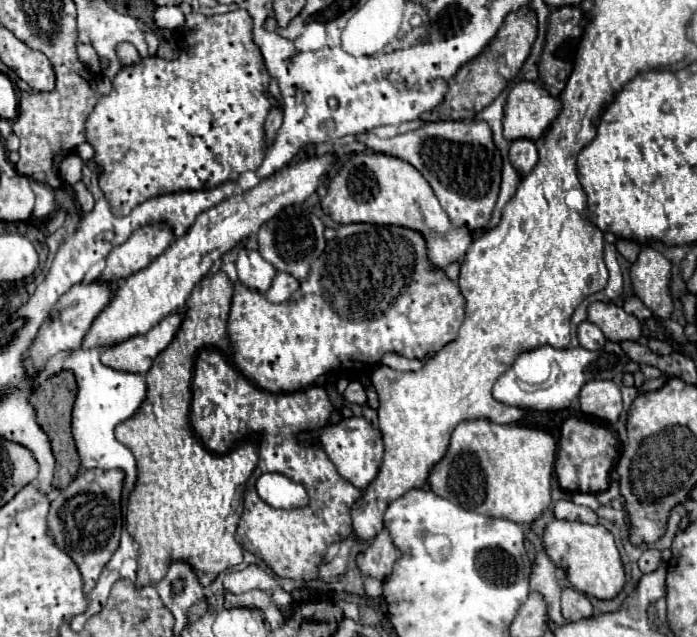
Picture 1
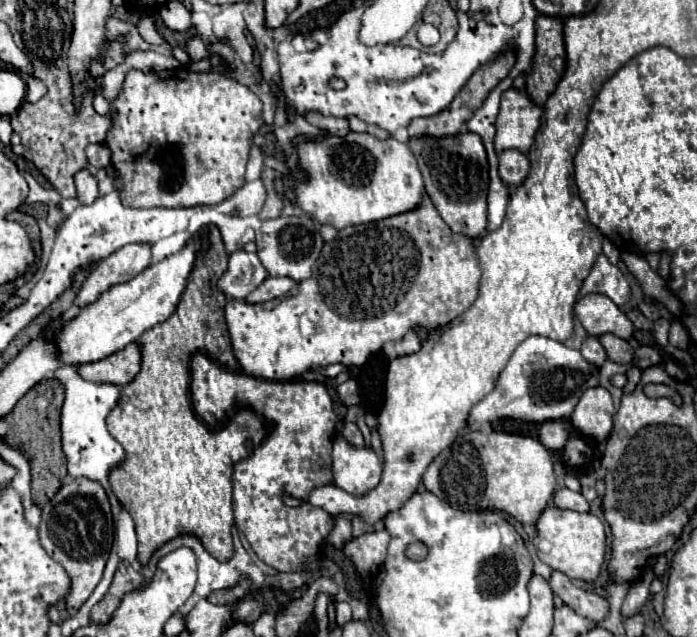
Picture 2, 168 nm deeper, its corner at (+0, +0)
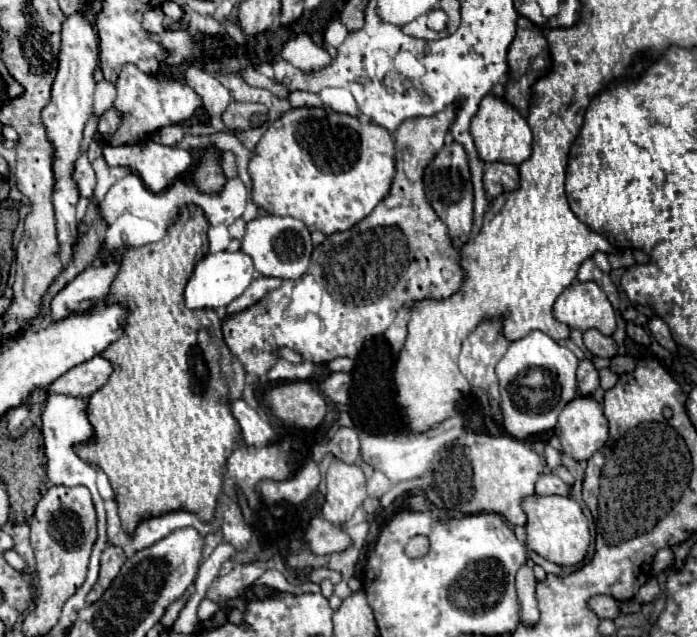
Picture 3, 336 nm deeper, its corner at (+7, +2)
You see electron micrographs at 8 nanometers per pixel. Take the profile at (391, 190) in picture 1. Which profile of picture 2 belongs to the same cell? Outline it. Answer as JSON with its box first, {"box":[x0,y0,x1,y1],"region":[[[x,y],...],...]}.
{"box":[297,132,425,230],"region":[[[351,132],[345,138],[329,136],[323,142],[307,142],[305,138],[297,138],[299,144],[299,168],[309,174],[309,182],[297,186],[297,204],[313,216],[319,224],[331,224],[337,230],[347,226],[377,222],[395,214],[411,212],[423,202],[425,186],[421,172],[417,168],[417,160],[407,148],[407,144],[397,142],[395,138],[377,140],[371,134]]]}

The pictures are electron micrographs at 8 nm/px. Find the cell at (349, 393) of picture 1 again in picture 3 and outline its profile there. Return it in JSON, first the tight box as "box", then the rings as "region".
{"box":[322,372,350,404],"region":[[[332,372],[322,386],[324,394],[336,402],[336,404],[346,404],[348,402],[348,390],[350,390],[350,374],[346,372]]]}

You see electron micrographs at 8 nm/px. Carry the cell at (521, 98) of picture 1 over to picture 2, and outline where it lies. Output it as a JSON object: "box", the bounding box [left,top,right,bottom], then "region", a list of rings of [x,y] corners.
{"box":[495,88,545,152],"region":[[[509,88],[501,96],[501,110],[497,116],[497,134],[495,134],[495,150],[521,150],[529,152],[535,134],[541,126],[545,110],[537,106],[527,92]]]}

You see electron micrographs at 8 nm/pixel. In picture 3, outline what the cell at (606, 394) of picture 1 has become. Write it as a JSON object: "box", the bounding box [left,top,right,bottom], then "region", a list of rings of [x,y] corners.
{"box":[556,396,608,462],"region":[[[578,396],[560,412],[556,434],[564,454],[582,462],[606,444],[608,420],[594,398]]]}

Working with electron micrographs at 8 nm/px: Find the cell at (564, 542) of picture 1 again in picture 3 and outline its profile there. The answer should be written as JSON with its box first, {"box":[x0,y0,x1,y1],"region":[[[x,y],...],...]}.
{"box":[522,494,590,566],"region":[[[534,494],[522,500],[522,508],[528,516],[526,546],[530,550],[534,550],[536,554],[548,558],[558,566],[576,566],[586,558],[586,552],[590,546],[590,530],[588,530],[588,520],[578,502],[574,502],[570,496]]]}

